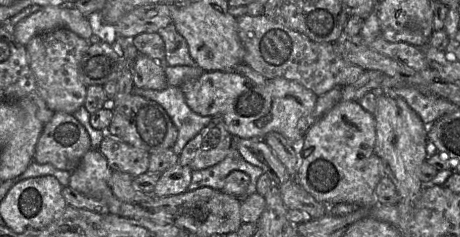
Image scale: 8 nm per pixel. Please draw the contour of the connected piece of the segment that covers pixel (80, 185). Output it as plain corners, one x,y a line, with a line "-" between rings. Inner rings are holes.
99,149
88,150
70,174
68,186
88,197
101,199
101,191
109,186
112,169

